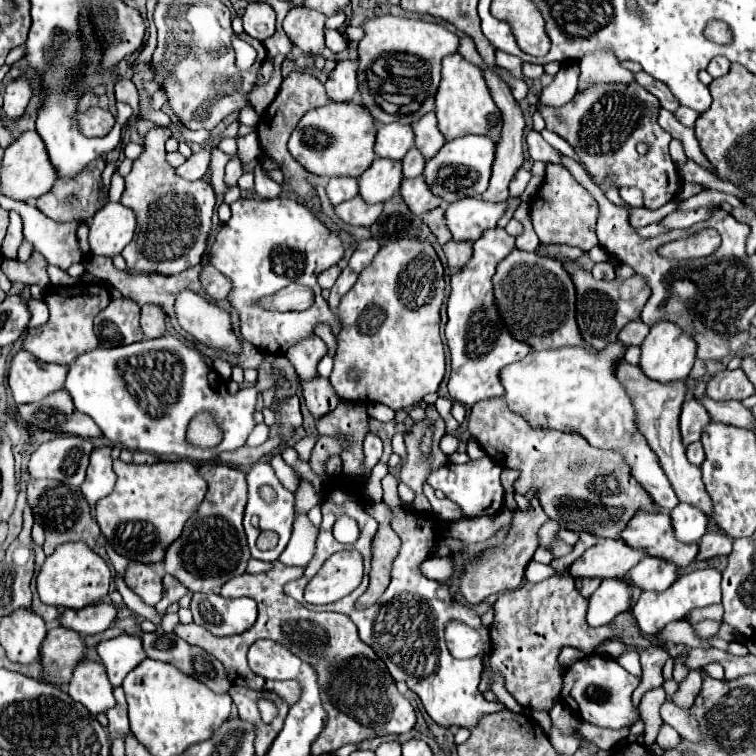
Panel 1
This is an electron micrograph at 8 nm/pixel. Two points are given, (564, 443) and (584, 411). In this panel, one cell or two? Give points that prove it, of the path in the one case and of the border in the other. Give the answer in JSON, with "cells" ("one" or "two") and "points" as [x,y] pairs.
{"cells":"two","points":[[519,414],[532,427],[558,430],[566,433],[576,432],[584,436],[597,448],[615,449],[622,454]]}

